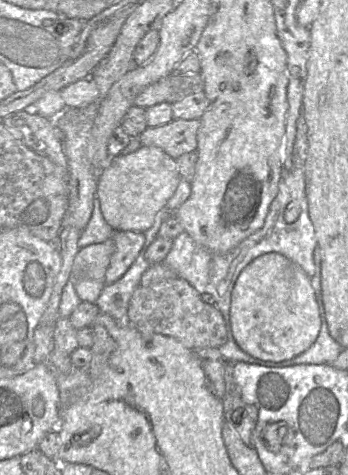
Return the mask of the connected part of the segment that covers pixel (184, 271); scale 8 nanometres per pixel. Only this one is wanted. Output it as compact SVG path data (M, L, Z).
M302 111L299 120L296 123L296 139L291 160L291 169L285 171L283 169L283 177L279 182L279 191L272 200L268 213L265 217L263 226L235 248L226 253L213 253L210 250L196 243L188 233L183 231L174 241L171 250L165 257L164 263L166 266L175 271L178 277L187 281L199 294L209 294L212 298L222 297L227 293L227 290L233 290L234 285L242 272L253 260L267 253L279 253L294 263L298 264L312 278L315 274L314 250L317 246L315 229L309 216L308 201L306 197L306 179L304 174L304 160L307 153L307 126L302 116Z

